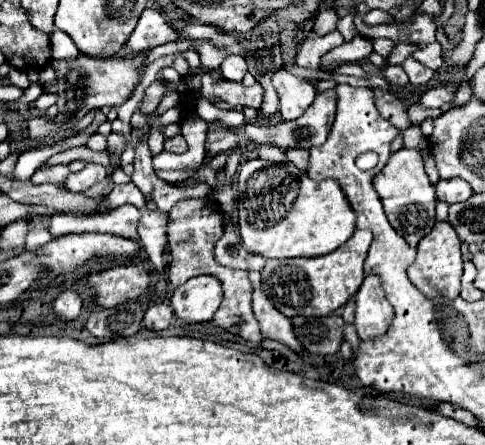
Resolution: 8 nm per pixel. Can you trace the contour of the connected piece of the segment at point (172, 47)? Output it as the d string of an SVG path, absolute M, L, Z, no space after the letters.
M170 42L161 46L157 46L148 51L147 58L145 59L145 62L141 67L141 70L144 69L143 67L152 63L161 56L182 53L188 50L196 52L196 48L193 45L188 44L186 42L182 43Z

